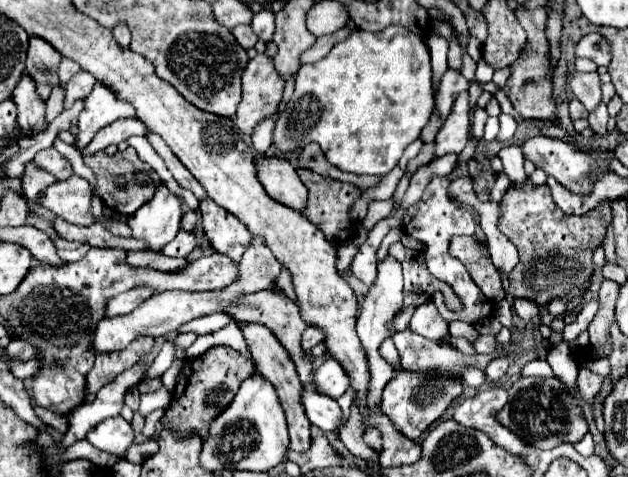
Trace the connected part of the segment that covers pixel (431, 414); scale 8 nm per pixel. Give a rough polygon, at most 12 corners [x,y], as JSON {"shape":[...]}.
{"shape":[[399,371],[381,411],[417,441],[461,395],[461,381]]}

